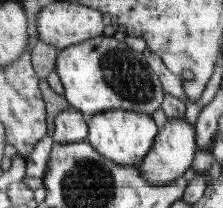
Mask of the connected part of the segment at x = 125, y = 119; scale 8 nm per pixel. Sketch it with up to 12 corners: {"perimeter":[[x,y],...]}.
{"perimeter":[[151,115],[89,117],[87,141],[120,166],[139,166],[160,128]]}

